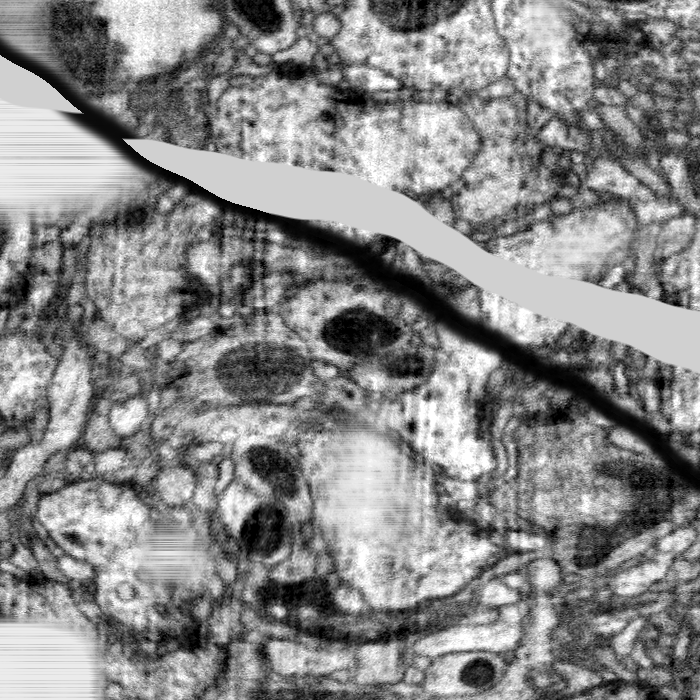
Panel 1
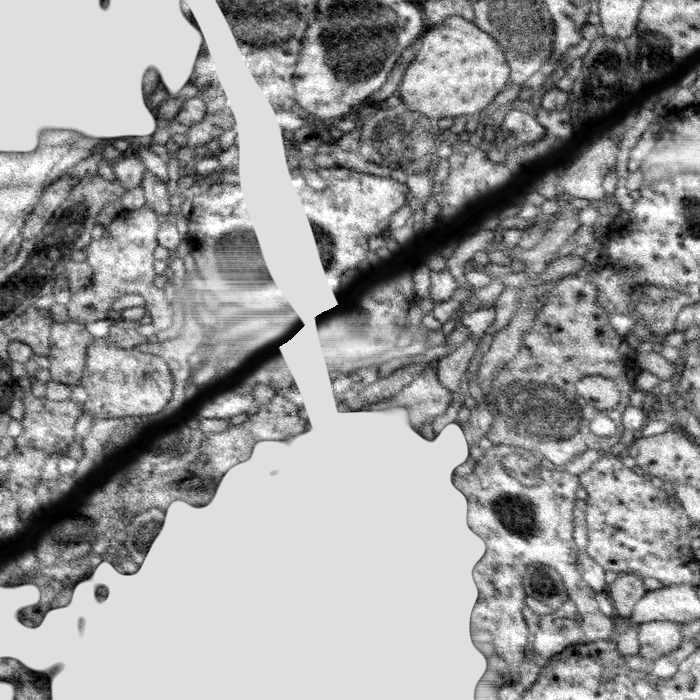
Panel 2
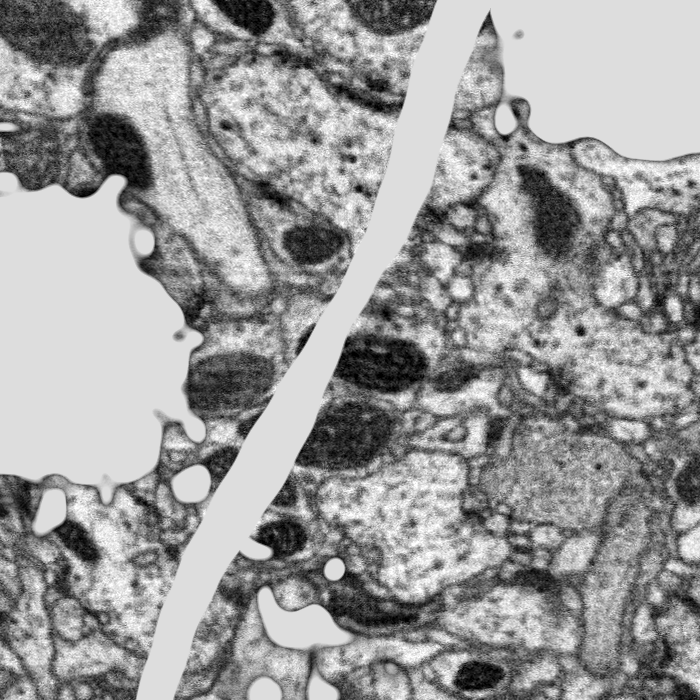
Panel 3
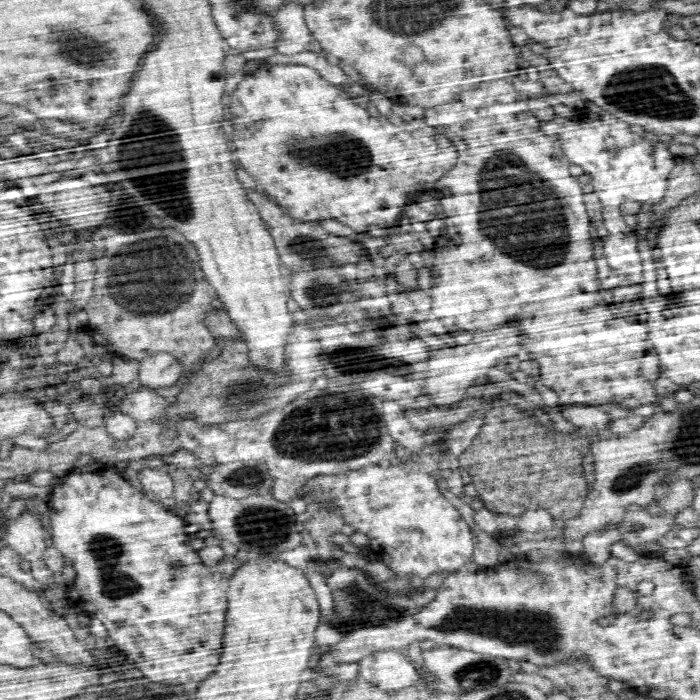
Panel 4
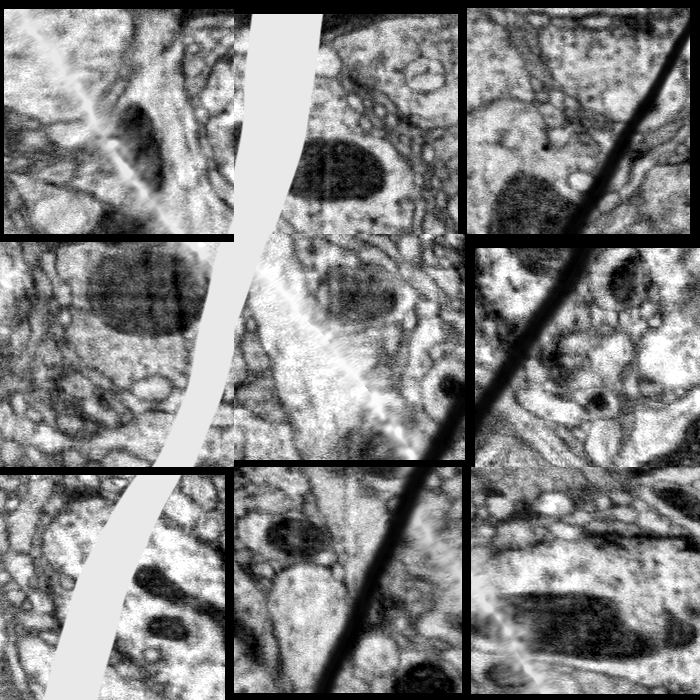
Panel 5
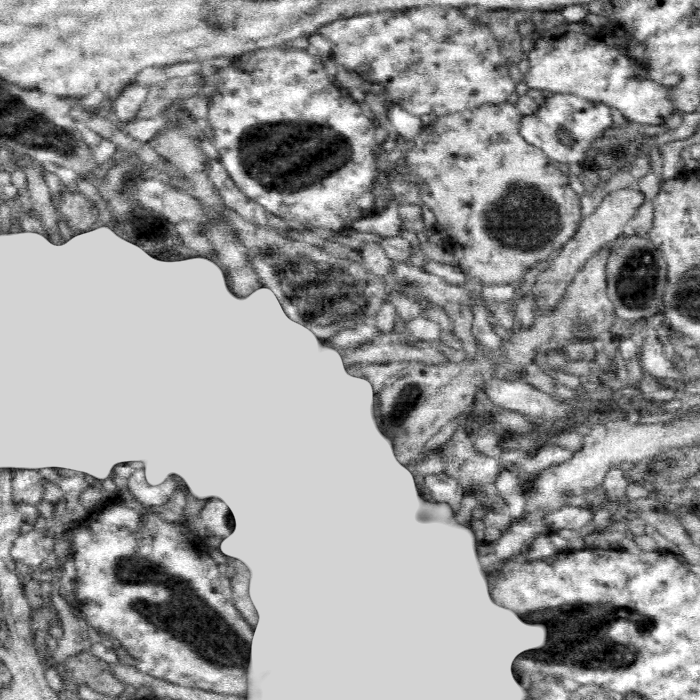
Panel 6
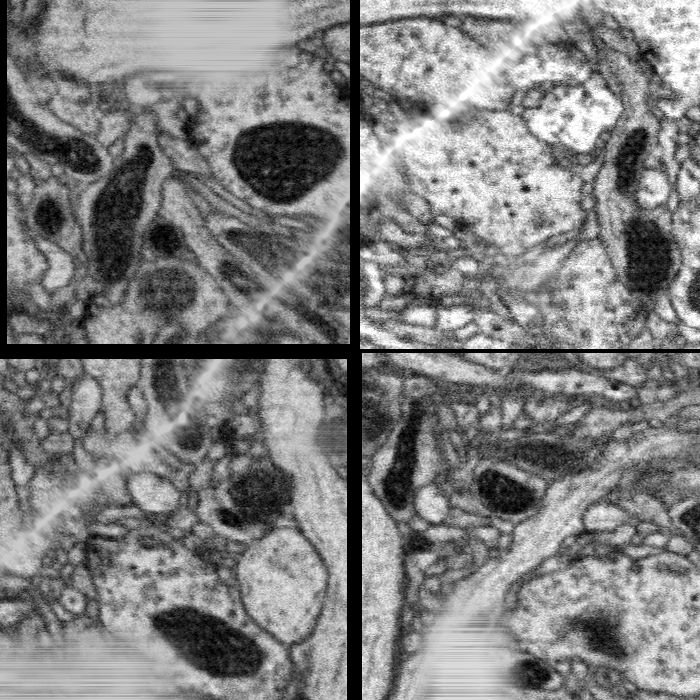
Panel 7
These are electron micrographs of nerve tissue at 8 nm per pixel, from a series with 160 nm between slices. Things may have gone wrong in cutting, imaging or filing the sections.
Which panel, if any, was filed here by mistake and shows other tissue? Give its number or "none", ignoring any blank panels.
2

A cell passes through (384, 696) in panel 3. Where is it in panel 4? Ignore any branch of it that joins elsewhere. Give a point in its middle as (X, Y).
(390, 670)

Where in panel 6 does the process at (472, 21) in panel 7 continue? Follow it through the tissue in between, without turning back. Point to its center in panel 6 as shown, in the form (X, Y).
(502, 22)

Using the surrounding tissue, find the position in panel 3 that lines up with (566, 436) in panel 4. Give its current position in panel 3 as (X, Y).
(586, 445)

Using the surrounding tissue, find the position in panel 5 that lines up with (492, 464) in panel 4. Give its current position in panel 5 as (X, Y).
(494, 466)

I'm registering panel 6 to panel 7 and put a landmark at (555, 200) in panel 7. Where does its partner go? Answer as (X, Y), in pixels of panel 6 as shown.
(539, 208)

